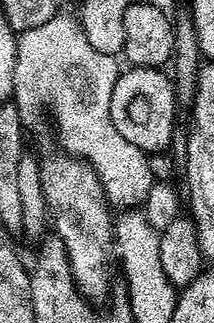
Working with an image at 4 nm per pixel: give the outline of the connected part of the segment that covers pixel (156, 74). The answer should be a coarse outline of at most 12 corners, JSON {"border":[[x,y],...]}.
{"border":[[164,69],[118,73],[115,128],[135,148],[165,152],[179,103]]}

